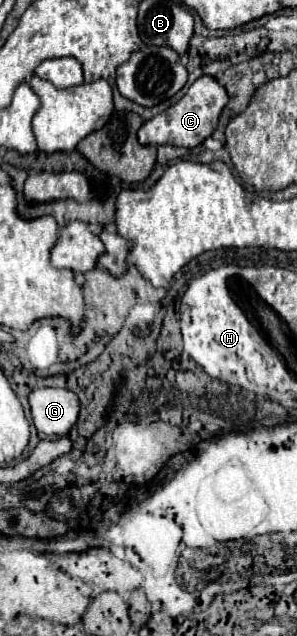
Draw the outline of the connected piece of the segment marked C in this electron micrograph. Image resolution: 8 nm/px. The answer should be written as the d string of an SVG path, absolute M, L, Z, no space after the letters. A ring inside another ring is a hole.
M201 76L189 86L187 94L179 102L175 102L173 106L169 106L165 112L157 114L155 118L143 122L143 126L139 130L139 142L153 144L153 146L173 144L173 146L195 148L197 144L201 144L205 138L209 138L213 134L213 130L217 128L219 114L225 108L227 100L229 100L229 96L227 96L225 88L213 76Z

